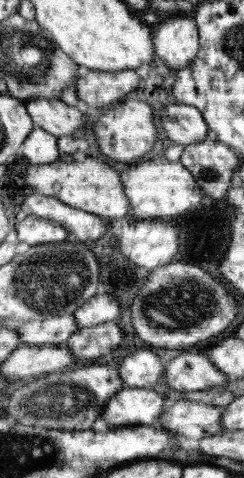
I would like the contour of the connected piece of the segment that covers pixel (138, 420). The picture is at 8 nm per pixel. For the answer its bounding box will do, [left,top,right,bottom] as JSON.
[100,388,164,428]

